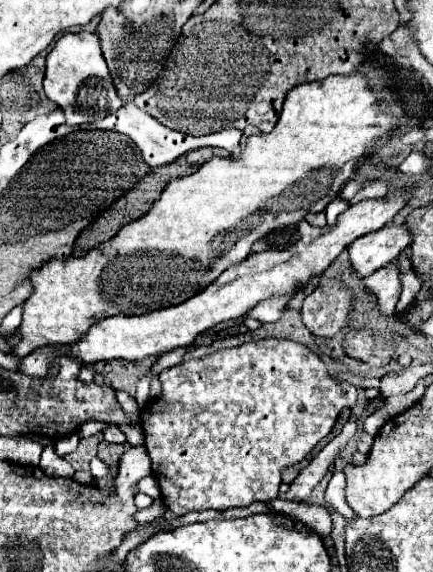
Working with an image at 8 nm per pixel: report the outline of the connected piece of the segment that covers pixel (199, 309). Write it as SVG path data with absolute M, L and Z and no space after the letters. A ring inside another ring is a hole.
M397 189L391 195L385 195L381 199L365 199L359 201L357 205L351 205L345 213L337 217L333 225L325 227L313 227L304 219L298 223L298 231L301 234L299 243L293 245L293 253L283 249L271 249L263 253L251 253L247 259L241 263L229 267L223 271L209 287L205 287L201 293L195 297L187 299L185 303L167 307L167 309L157 309L145 315L113 315L107 317L99 323L95 323L87 337L83 341L61 347L39 347L35 353L25 357L21 361L19 371L33 375L33 377L45 377L47 375L47 361L55 357L55 353L67 353L73 357L79 357L83 363L97 363L97 361L107 361L107 359L127 359L127 361L137 361L149 355L159 355L177 347L187 347L193 345L195 337L211 329L219 323L231 321L231 319L241 319L245 313L249 313L257 303L271 299L271 297L291 297L297 291L301 291L313 277L319 277L331 261L355 239L363 237L365 233L381 229L385 223L389 223L395 213L409 201L409 191L411 189Z

